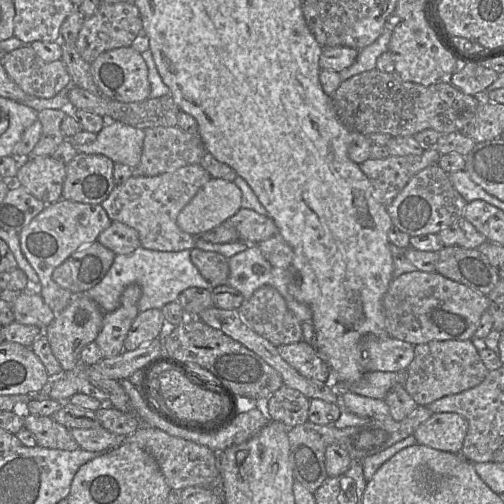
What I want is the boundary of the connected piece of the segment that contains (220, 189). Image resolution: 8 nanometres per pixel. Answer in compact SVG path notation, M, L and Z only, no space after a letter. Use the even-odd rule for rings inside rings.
M211 178L177 217L178 227L195 237L222 225L241 209L241 190L231 181Z

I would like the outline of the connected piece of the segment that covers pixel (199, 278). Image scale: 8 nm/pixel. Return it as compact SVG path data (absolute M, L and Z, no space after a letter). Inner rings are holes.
M140 247L131 254L117 254L104 278L84 294L87 294L104 313L107 313L118 308L124 289L130 284L137 284L142 290L138 301L139 312L153 308L161 309L170 302L178 301L180 293L190 287L199 287L210 291L215 288L192 263L190 250L162 252Z

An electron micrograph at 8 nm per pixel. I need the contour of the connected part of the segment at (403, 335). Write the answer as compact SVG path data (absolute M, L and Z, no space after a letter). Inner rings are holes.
M416 270L393 278L382 306L386 333L416 346L430 341L471 340L482 314L489 311L489 299L436 271Z

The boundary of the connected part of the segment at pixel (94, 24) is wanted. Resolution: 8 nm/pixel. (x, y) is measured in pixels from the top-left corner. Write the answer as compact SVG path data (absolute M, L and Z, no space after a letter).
M101 3L97 12L84 20L78 34L76 48L83 60L93 63L102 53L121 47L130 47L143 31L143 22L135 3Z

